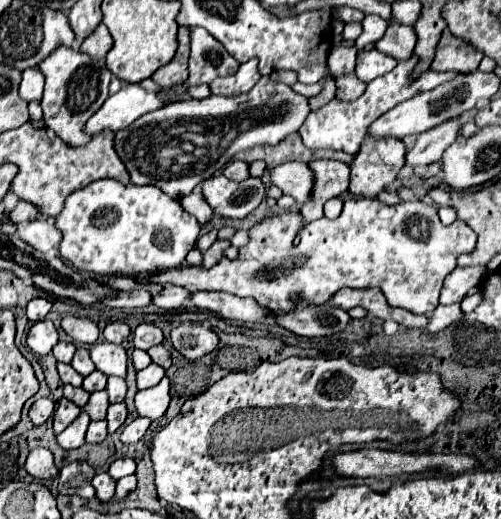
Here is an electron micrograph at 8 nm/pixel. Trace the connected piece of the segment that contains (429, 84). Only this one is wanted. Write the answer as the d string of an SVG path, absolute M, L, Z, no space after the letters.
M413 54L409 60L399 62L397 68L393 68L389 74L383 74L375 80L371 80L367 84L367 90L361 98L357 98L355 102L339 102L337 98L333 98L329 104L325 104L319 110L313 110L309 114L309 118L305 120L305 126L301 126L299 134L303 136L303 144L309 150L319 150L319 148L331 148L331 150L341 150L341 152L349 152L349 154L357 154L365 130L371 122L375 122L381 114L385 114L387 110L391 110L393 106L397 106L399 102L413 98L415 94L427 92L437 88L439 84L445 84L453 78L457 78L457 72L437 72L433 68L427 68L425 72L421 72L417 78L413 78L413 72L419 64L419 56Z

